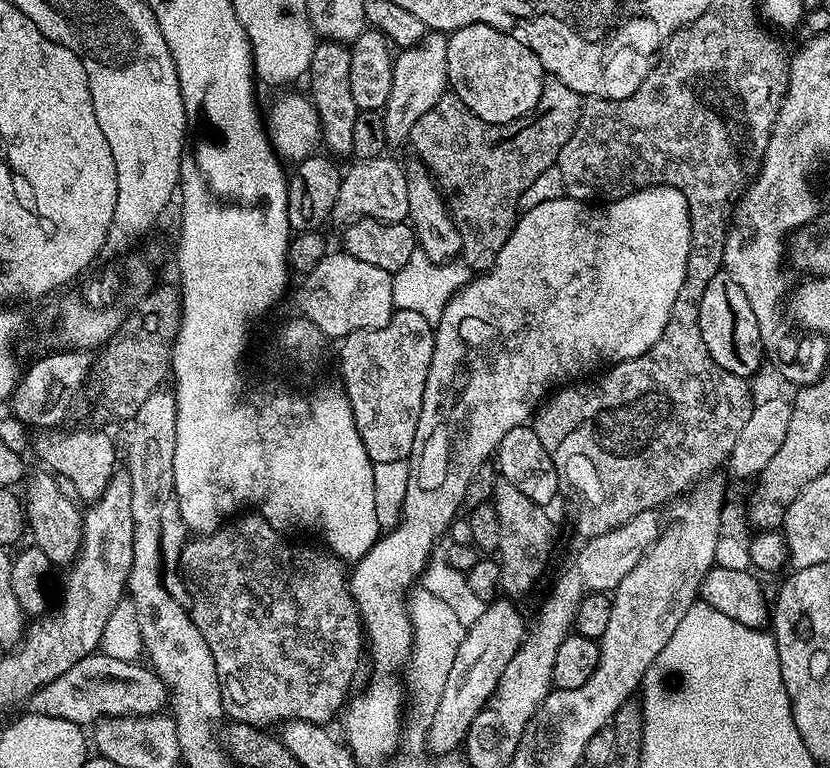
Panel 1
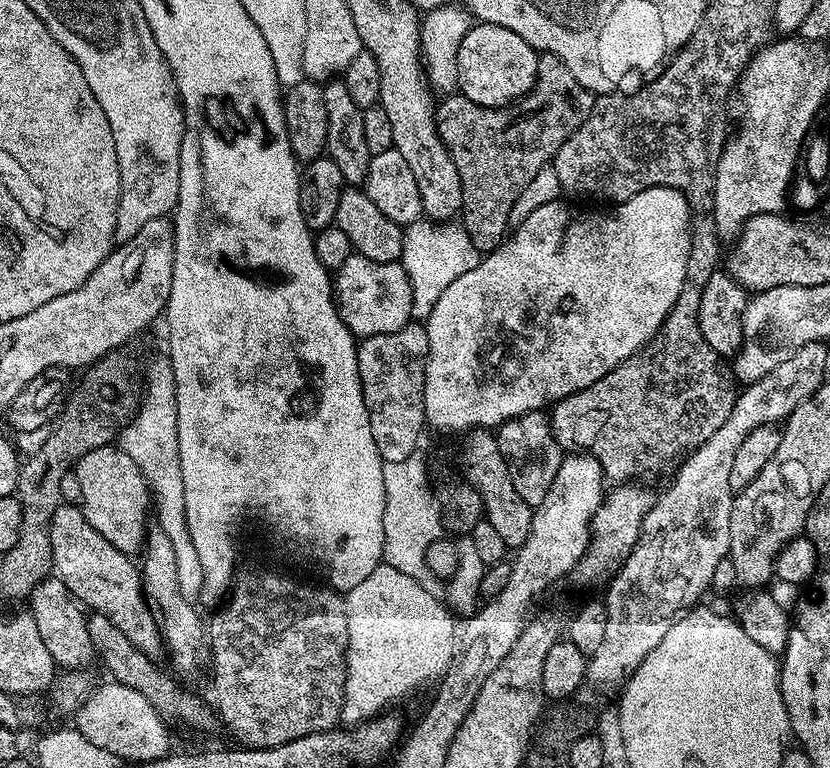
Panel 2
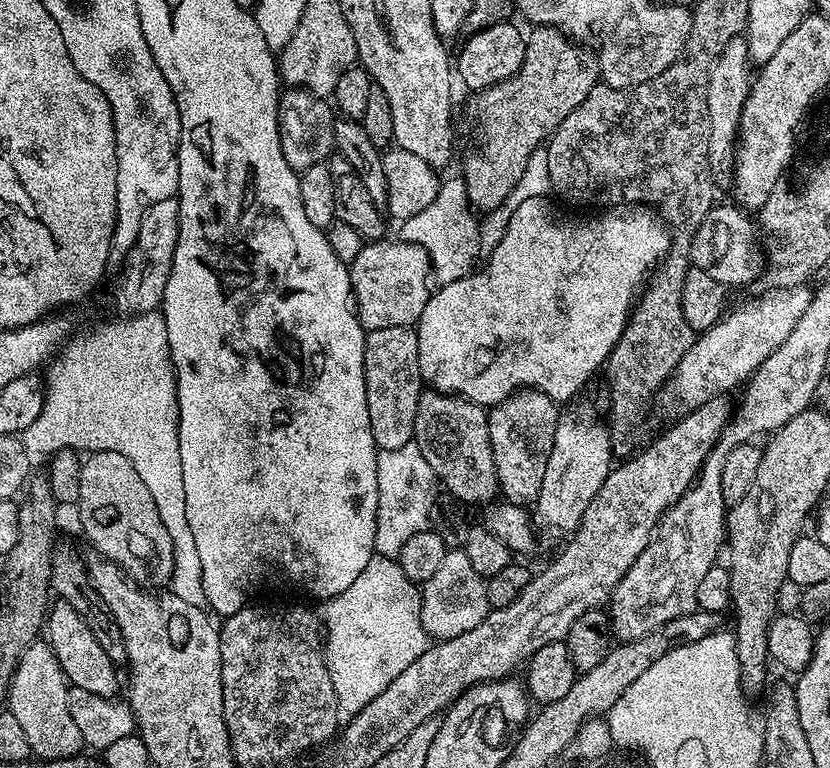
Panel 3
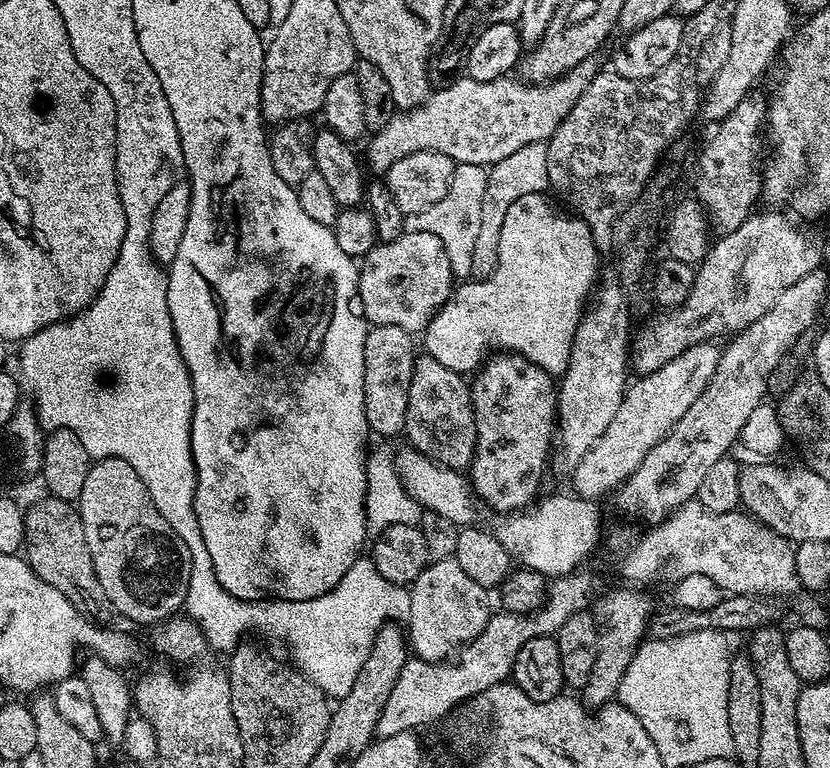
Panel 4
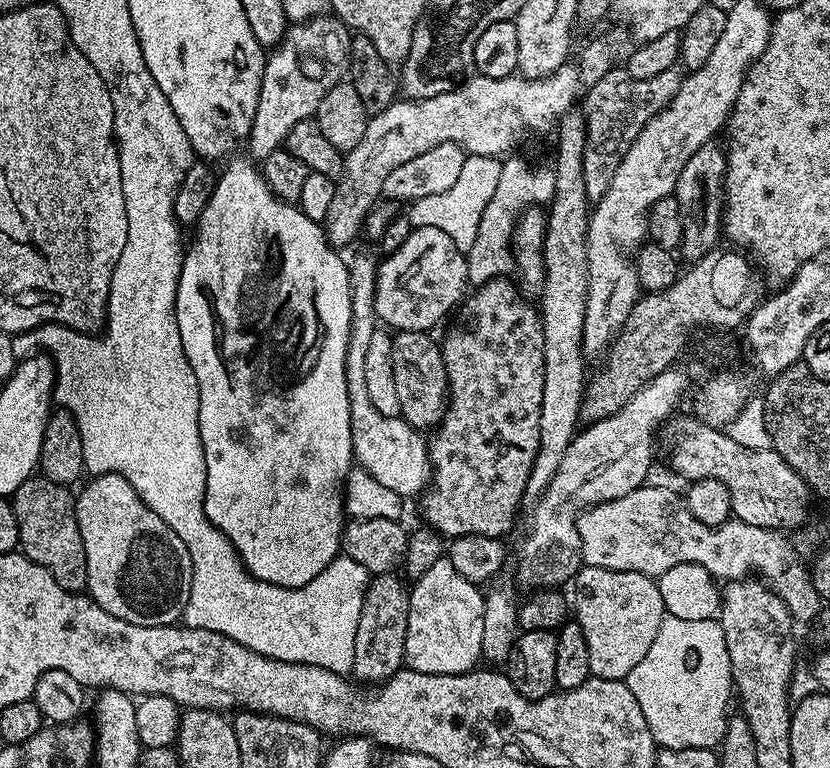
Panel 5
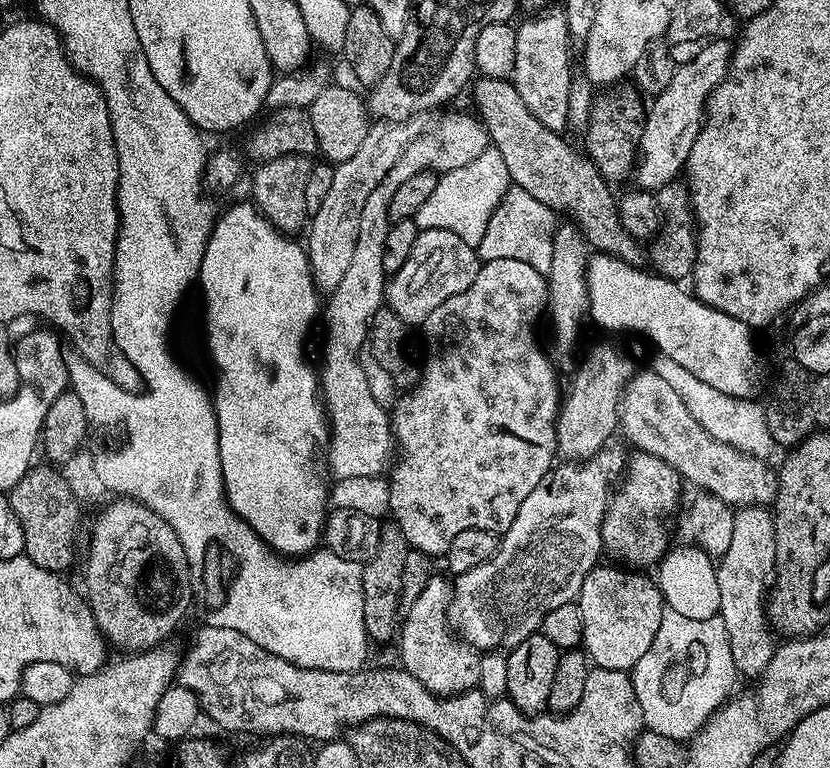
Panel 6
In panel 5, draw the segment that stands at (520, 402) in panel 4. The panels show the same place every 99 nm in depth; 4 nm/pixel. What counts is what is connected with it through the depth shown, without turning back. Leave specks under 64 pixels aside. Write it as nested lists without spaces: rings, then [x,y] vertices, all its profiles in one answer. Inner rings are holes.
[[[501,278],[491,280],[479,285],[476,292],[463,301],[464,325],[457,332],[449,334],[442,340],[444,349],[444,361],[446,362],[446,374],[448,375],[448,411],[444,413],[444,419],[440,421],[438,427],[431,433],[427,441],[428,460],[432,464],[432,479],[430,487],[419,497],[420,512],[424,515],[423,523],[435,532],[439,532],[445,538],[455,538],[458,536],[469,536],[478,534],[479,536],[507,537],[507,532],[511,530],[512,523],[516,520],[516,508],[521,507],[523,492],[526,490],[526,482],[530,477],[531,467],[534,466],[535,455],[539,448],[539,415],[542,409],[542,388],[543,388],[543,326],[539,311],[532,308],[520,297],[521,289],[515,283],[511,284],[511,279]]]

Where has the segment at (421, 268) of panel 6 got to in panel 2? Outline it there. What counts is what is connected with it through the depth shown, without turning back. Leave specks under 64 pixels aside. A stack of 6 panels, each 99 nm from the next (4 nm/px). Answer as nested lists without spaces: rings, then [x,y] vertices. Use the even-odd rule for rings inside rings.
[[[353,254],[350,258],[346,258],[346,262],[342,262],[342,266],[340,268],[335,269],[334,295],[336,298],[336,309],[340,311],[342,322],[346,322],[346,326],[351,330],[352,335],[357,338],[373,336],[374,334],[390,334],[394,330],[402,330],[402,326],[406,326],[413,319],[412,287],[410,286],[410,278],[406,274],[404,267],[402,267],[399,262],[370,262],[370,258]]]

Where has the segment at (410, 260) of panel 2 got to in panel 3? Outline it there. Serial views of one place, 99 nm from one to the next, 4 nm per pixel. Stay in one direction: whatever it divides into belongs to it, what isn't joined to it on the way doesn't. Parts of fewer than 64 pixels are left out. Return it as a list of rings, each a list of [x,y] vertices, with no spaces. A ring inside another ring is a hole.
[[[445,179],[438,194],[426,210],[403,217],[404,224],[398,232],[399,239],[407,244],[417,244],[428,252],[432,264],[432,275],[437,285],[443,286],[469,275],[477,267],[476,255],[481,255],[480,220],[466,194],[463,179]],[[476,264],[476,265],[475,265]]]

